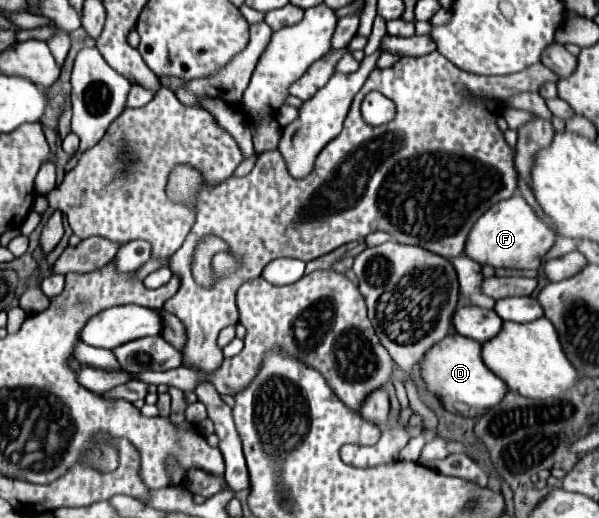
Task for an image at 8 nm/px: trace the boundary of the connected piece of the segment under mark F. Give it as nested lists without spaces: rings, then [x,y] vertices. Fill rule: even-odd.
[[[514,193],[512,197],[498,201],[494,207],[484,213],[476,225],[472,227],[464,253],[468,257],[474,257],[480,265],[492,265],[492,267],[506,267],[506,269],[538,269],[540,257],[556,243],[558,231],[554,225],[548,225],[542,221],[542,217],[536,215],[536,211],[526,203],[526,199],[520,193]]]

